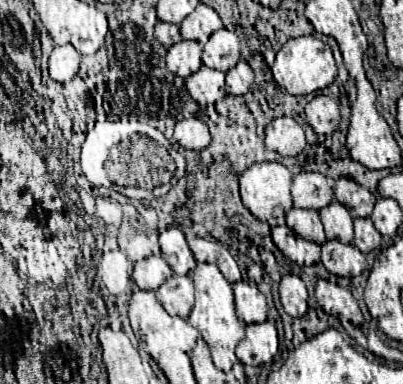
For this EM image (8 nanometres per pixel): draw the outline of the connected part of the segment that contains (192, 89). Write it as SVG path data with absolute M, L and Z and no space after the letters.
M202 65L196 73L192 73L186 79L186 89L188 89L190 97L202 109L206 109L208 105L214 105L216 101L220 101L226 95L224 73L216 71L216 69L208 69L206 65Z

